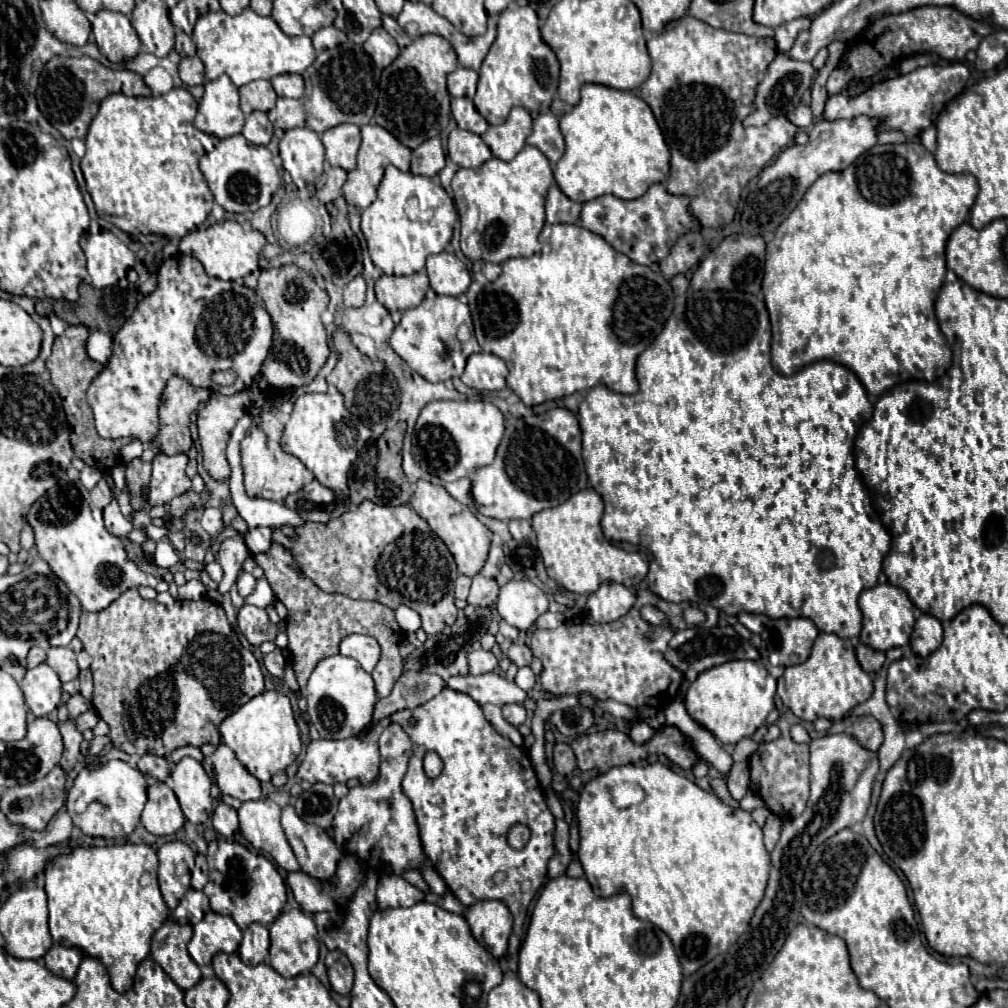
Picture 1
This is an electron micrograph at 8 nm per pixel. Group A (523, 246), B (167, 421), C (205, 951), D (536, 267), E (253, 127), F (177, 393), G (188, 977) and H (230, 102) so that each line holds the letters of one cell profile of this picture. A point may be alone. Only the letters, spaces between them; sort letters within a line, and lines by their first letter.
A
B F
C
D
E
G
H

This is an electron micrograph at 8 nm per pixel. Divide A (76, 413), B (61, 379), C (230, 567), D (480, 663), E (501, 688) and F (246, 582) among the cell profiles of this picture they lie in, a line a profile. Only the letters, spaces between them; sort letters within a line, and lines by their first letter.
A B
C
D
E
F

